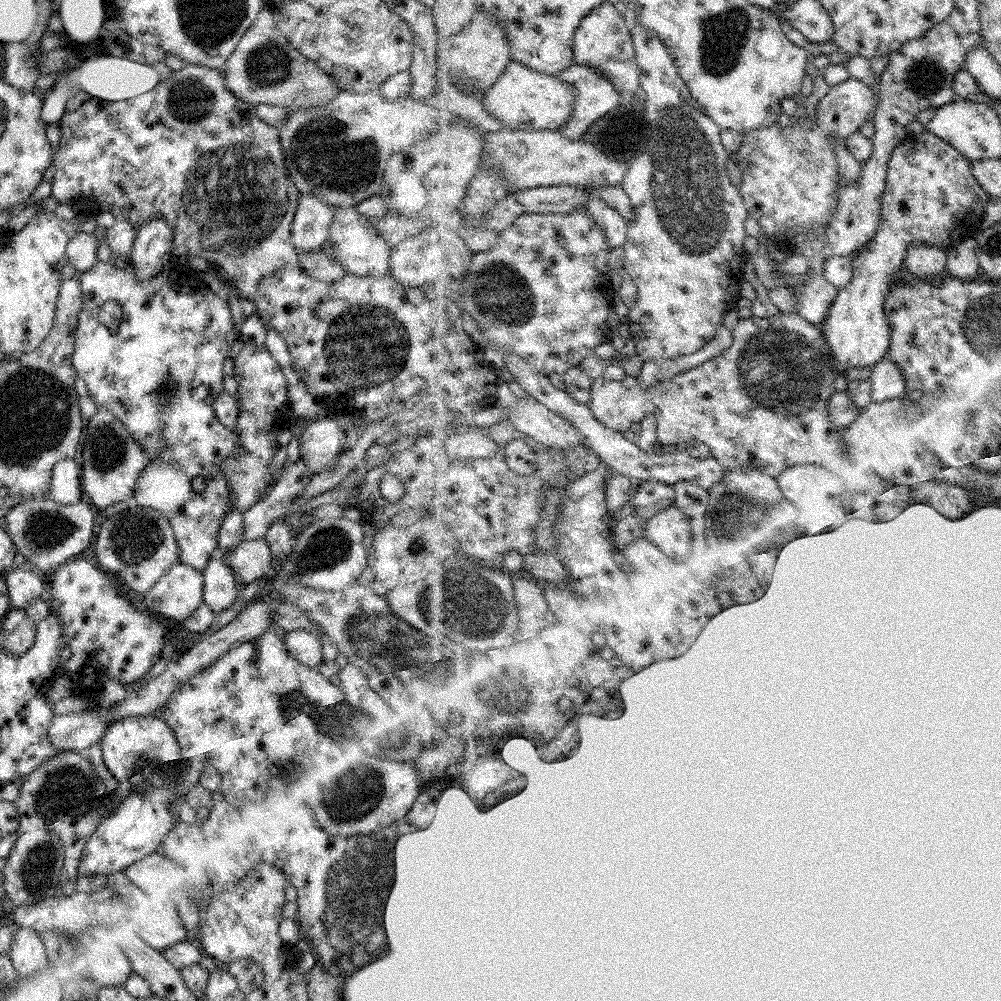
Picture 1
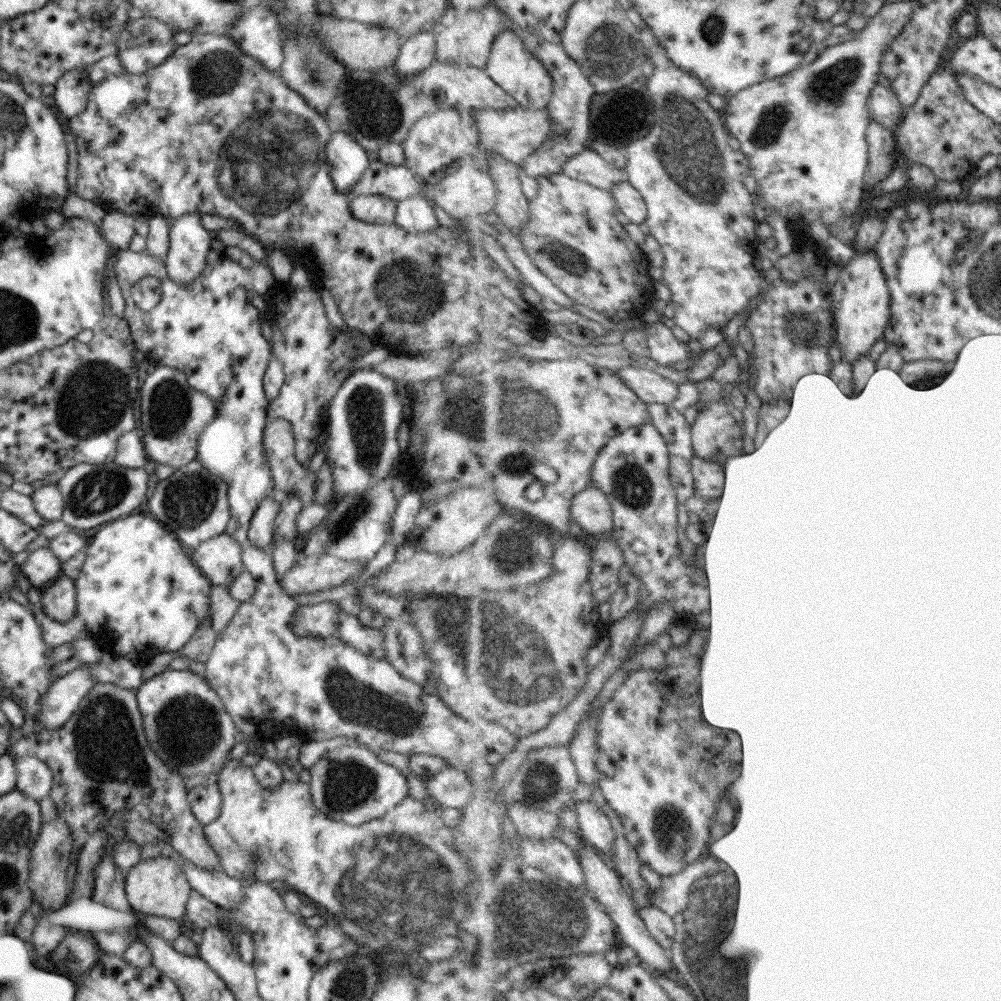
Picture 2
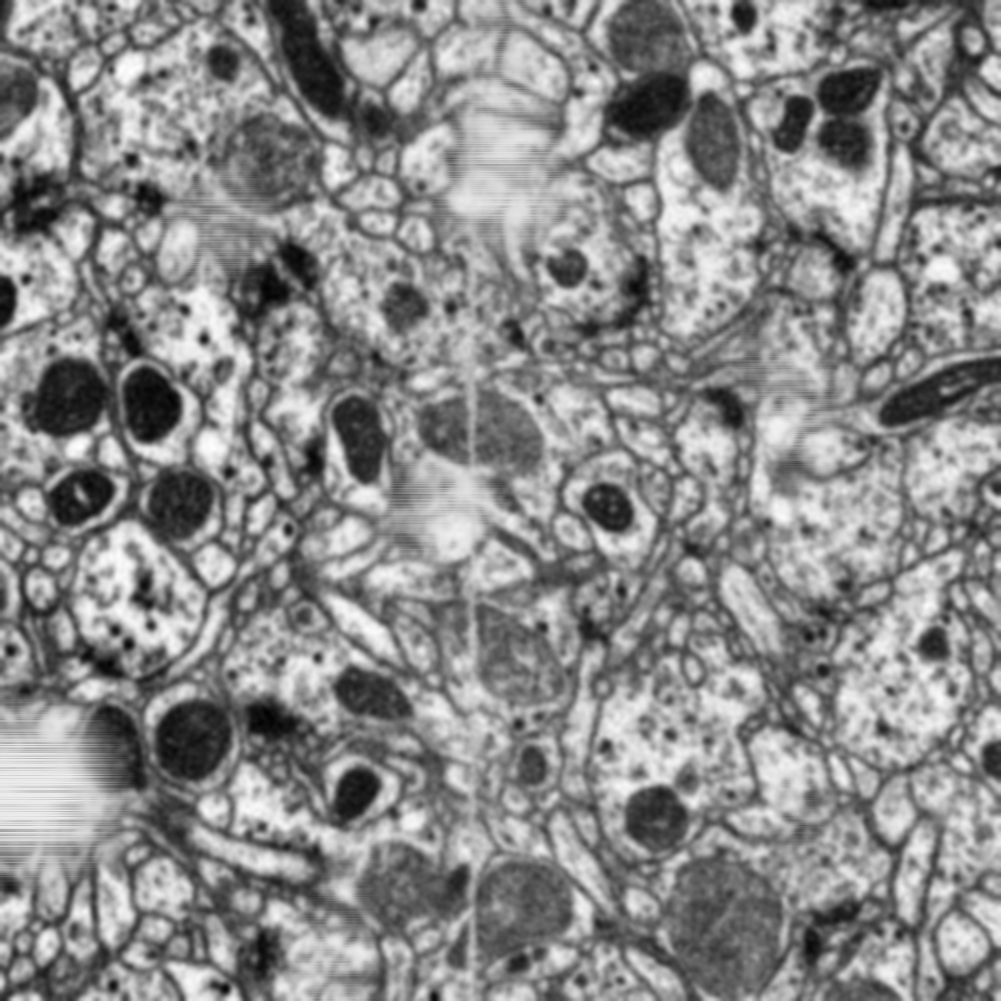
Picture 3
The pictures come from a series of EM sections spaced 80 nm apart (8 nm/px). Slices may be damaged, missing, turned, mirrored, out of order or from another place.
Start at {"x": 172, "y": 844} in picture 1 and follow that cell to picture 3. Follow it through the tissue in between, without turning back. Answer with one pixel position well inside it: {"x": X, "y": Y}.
{"x": 213, "y": 808}

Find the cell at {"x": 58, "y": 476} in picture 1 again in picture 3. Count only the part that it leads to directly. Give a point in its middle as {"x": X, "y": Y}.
{"x": 110, "y": 454}

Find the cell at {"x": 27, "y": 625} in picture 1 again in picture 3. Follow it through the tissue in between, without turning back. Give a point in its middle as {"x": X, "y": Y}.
{"x": 60, "y": 626}

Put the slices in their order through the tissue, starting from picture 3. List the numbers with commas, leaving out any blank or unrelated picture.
3, 2, 1

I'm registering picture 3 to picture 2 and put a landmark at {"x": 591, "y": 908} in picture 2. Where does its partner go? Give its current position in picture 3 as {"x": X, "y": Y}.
{"x": 564, "y": 888}

